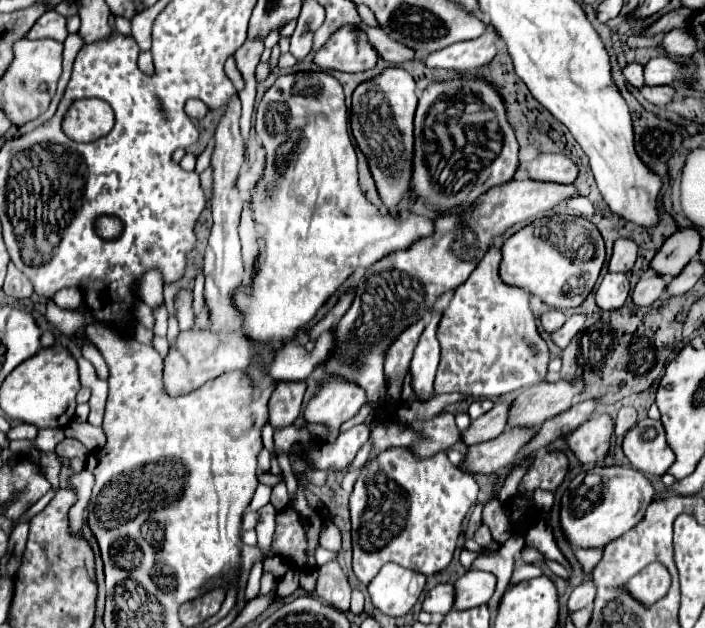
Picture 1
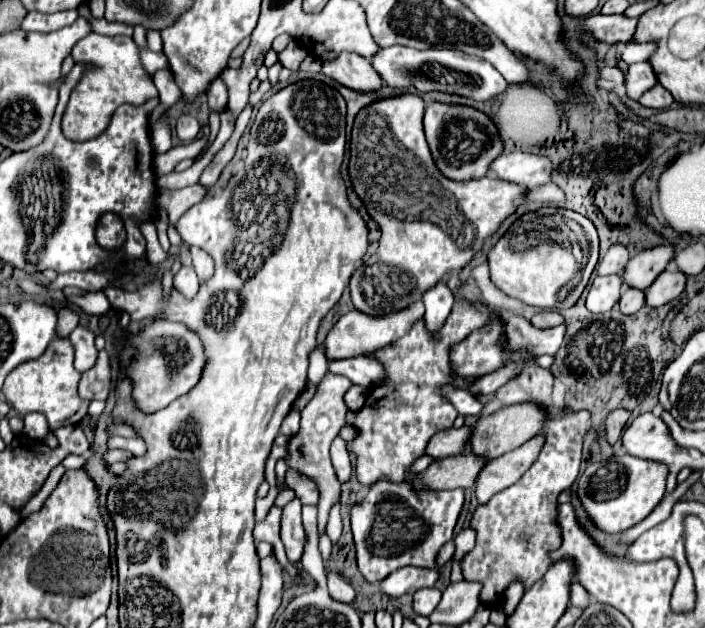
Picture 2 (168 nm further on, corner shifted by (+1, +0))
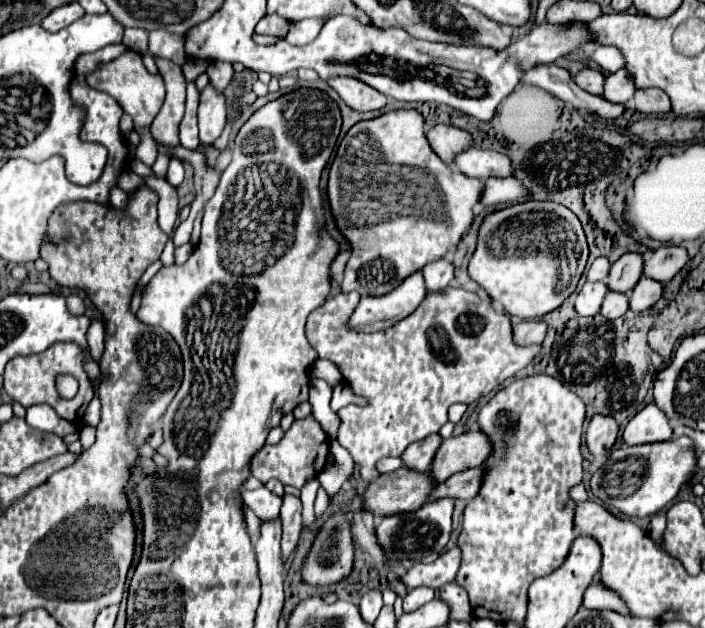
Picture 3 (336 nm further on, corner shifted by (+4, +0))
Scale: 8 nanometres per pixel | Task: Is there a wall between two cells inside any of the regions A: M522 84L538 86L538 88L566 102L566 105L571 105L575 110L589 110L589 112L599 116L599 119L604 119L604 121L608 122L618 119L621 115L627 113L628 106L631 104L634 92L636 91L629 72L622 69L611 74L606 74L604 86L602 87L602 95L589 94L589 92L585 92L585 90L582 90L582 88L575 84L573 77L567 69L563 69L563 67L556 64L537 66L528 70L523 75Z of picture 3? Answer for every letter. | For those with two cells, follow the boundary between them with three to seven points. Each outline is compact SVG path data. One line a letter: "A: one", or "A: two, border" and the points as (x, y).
A: two, border (601, 96), (606, 100), (614, 103), (624, 103), (627, 106)

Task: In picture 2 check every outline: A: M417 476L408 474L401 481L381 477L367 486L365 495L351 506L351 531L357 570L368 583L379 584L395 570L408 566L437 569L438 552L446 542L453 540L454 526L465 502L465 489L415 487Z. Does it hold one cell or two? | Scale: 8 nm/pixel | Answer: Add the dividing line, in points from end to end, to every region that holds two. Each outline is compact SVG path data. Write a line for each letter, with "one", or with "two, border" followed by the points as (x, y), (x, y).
A: one

